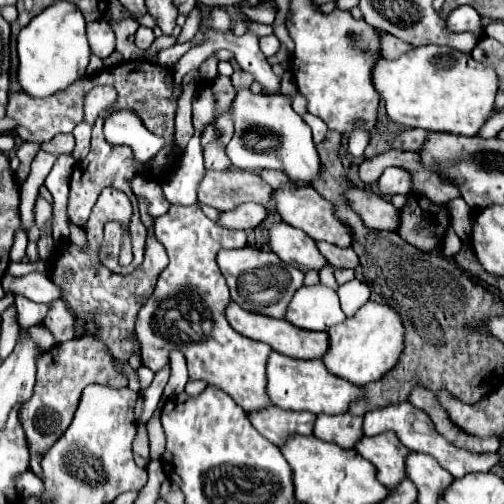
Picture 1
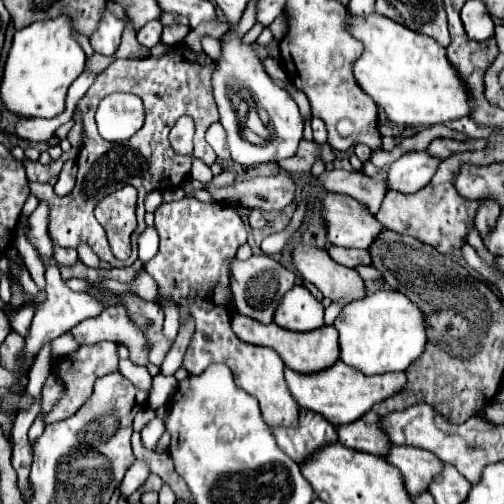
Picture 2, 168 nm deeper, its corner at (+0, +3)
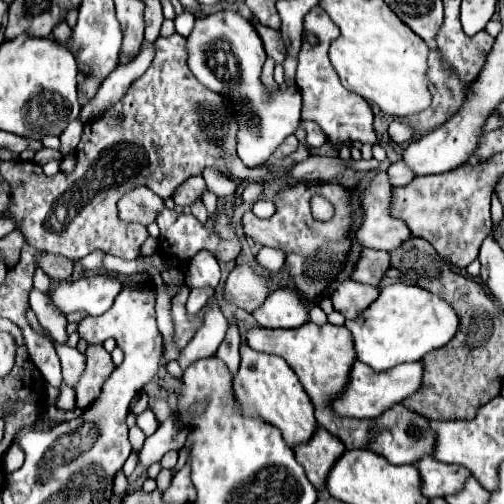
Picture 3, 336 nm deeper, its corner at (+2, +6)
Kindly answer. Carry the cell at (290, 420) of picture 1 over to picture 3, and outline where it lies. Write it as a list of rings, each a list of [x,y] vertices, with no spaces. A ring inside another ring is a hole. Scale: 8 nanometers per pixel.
[[[319,426],[315,436],[305,444],[295,446],[293,452],[295,452],[297,462],[305,468],[309,482],[319,492],[325,492],[327,476],[331,468],[335,466],[335,462],[345,452],[345,446],[341,444],[341,440],[337,440],[333,434],[329,434],[325,428]]]

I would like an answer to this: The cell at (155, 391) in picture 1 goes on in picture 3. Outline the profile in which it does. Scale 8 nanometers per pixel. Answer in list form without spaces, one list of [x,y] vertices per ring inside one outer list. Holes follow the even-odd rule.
[[[207,286],[207,288],[193,288],[191,294],[189,294],[189,300],[187,300],[187,312],[189,314],[197,314],[205,304],[207,300],[215,294],[215,288]]]

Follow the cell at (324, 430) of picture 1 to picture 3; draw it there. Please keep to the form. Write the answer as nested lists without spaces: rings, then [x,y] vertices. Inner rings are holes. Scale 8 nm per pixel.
[[[403,404],[393,406],[389,412],[383,412],[377,418],[377,426],[381,428],[377,440],[373,440],[373,444],[369,444],[369,450],[385,456],[391,464],[413,464],[425,456],[433,456],[435,450],[435,434],[431,434],[429,428],[429,418],[409,410]]]

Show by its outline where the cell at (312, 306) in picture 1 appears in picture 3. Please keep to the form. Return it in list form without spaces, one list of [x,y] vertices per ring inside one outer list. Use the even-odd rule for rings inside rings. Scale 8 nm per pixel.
[[[279,288],[253,312],[261,328],[297,328],[309,320],[307,306],[295,290]]]

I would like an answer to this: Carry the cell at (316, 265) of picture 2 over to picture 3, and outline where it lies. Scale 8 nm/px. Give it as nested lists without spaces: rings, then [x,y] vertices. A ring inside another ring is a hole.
[[[355,280],[341,282],[335,292],[331,294],[333,306],[337,312],[341,312],[347,320],[357,320],[363,310],[371,306],[379,296],[379,290],[369,284],[357,284]]]

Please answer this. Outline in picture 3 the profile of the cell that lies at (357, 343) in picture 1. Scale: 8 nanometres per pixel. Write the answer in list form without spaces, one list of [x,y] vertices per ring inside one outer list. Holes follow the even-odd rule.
[[[395,282],[391,286],[383,286],[379,298],[353,322],[345,322],[345,326],[351,330],[353,340],[355,340],[355,352],[357,352],[357,360],[369,364],[373,370],[381,372],[381,370],[389,370],[397,364],[403,362],[415,362],[421,360],[425,354],[429,354],[431,350],[437,350],[441,346],[445,346],[455,332],[459,330],[459,316],[453,310],[453,306],[449,302],[445,302],[443,298],[419,288],[419,286],[409,286],[403,282]]]

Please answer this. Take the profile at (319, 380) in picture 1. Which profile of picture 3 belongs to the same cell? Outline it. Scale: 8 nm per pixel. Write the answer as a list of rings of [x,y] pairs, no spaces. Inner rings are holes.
[[[355,362],[351,368],[349,384],[345,392],[333,400],[333,408],[341,416],[349,418],[377,418],[381,412],[393,408],[395,404],[401,404],[405,398],[417,392],[423,382],[423,362],[409,362],[409,364],[397,364],[397,368],[389,368],[389,372],[375,372],[363,362]]]

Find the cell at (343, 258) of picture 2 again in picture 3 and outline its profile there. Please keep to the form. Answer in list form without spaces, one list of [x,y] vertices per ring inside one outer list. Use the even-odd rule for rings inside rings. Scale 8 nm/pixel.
[[[365,248],[361,252],[361,260],[353,272],[353,280],[361,284],[381,286],[381,280],[385,278],[385,272],[391,268],[391,256],[389,252],[377,252],[371,248]]]

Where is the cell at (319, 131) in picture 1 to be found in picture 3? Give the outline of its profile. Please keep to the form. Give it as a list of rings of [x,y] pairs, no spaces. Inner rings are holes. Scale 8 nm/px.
[[[303,122],[303,128],[305,128],[305,132],[307,132],[307,144],[311,146],[311,148],[319,148],[321,144],[325,144],[325,140],[327,140],[327,136],[313,124],[313,122]]]

